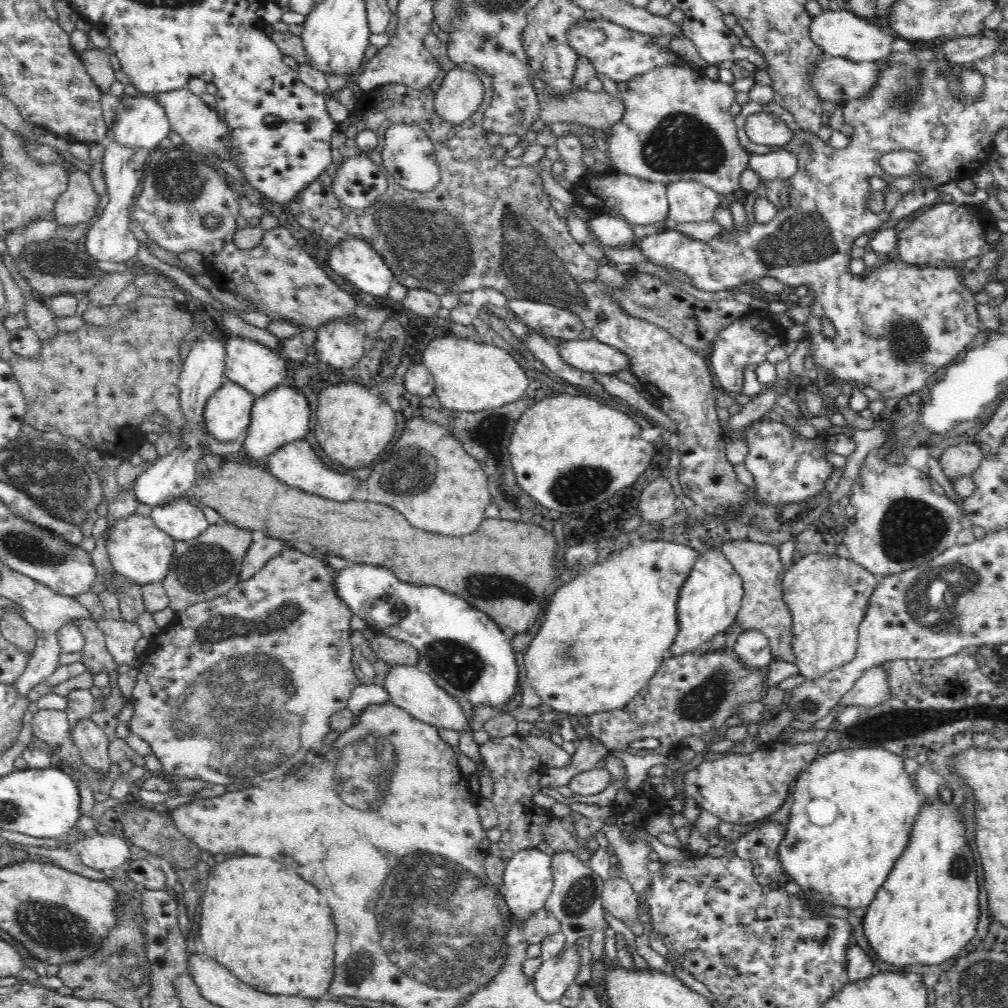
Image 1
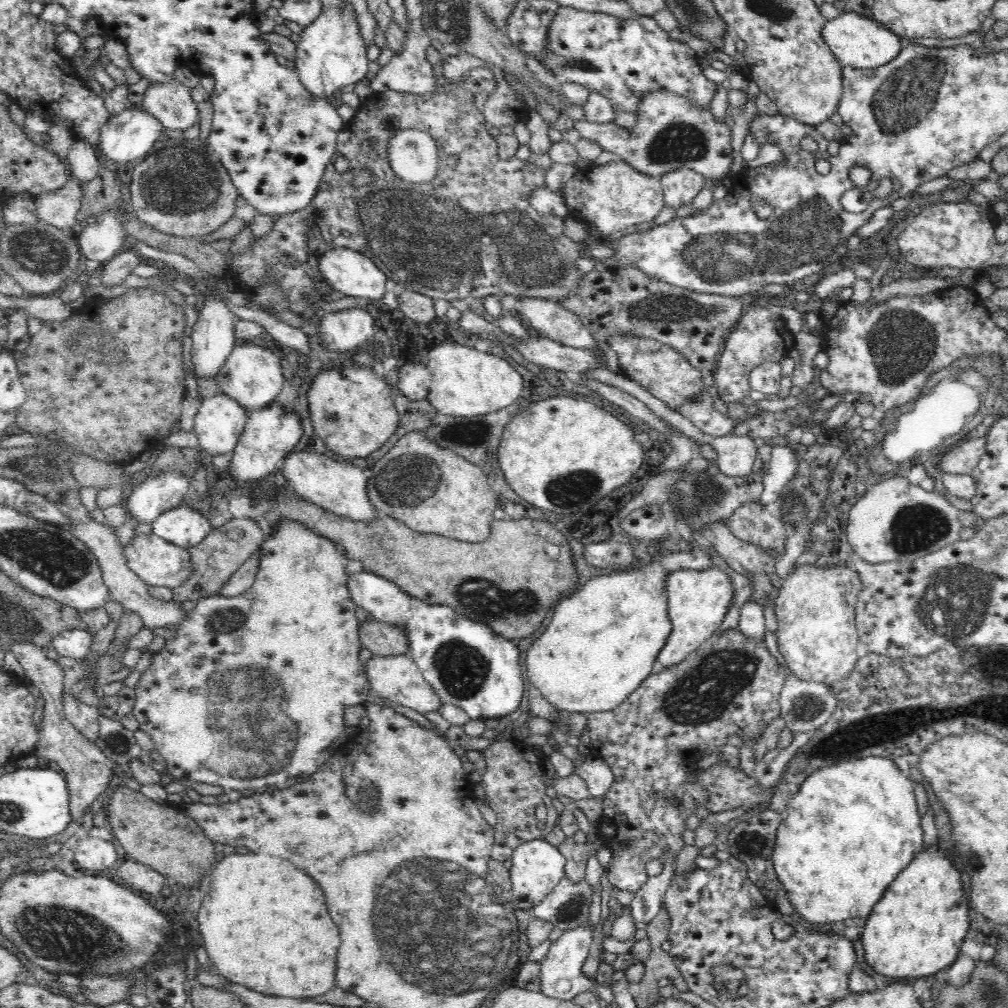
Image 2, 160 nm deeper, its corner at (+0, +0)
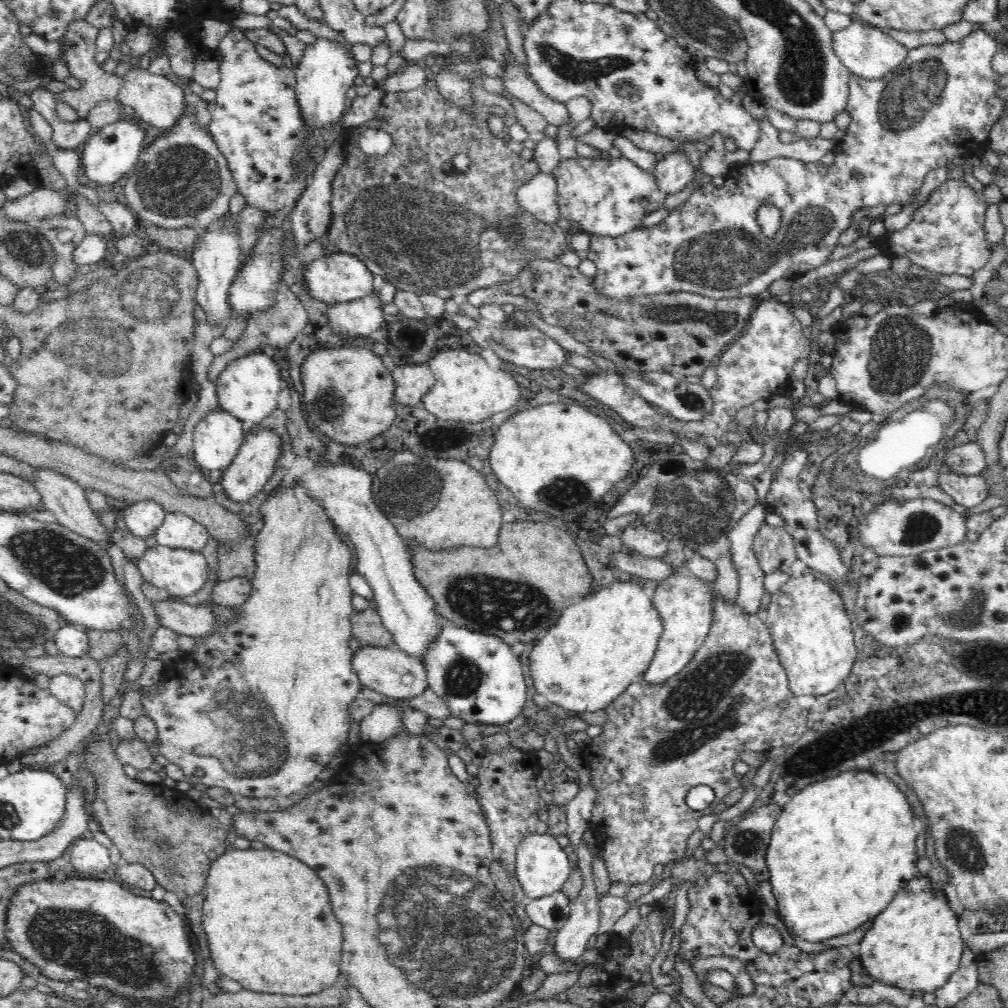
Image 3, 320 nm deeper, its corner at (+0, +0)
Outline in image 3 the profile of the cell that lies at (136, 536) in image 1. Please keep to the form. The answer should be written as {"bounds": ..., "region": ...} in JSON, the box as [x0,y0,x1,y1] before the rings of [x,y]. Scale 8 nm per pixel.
{"bounds":[136,544,210,598],"region":[[[159,544],[153,548],[146,547],[146,552],[142,554],[142,558],[138,558],[136,566],[144,581],[166,590],[172,597],[178,596],[180,598],[192,596],[192,594],[198,592],[208,582],[208,574],[210,574],[210,568],[208,568],[202,553],[192,550],[174,549],[168,546],[160,546]]]}

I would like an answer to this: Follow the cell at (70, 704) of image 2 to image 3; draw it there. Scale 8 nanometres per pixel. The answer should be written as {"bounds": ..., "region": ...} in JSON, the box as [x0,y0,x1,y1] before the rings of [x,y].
{"bounds":[49,674,85,712],"region":[[[57,674],[49,678],[49,691],[65,706],[75,712],[82,712],[85,702],[85,688],[82,680],[70,674]]]}

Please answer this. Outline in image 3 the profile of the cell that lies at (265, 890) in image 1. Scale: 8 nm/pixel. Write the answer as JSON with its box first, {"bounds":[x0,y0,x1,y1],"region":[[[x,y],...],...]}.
{"bounds":[204,849,343,996],"region":[[[229,849],[210,865],[204,900],[204,930],[214,966],[253,992],[304,996],[335,986],[341,976],[343,934],[332,914],[326,884],[304,862],[278,850]]]}

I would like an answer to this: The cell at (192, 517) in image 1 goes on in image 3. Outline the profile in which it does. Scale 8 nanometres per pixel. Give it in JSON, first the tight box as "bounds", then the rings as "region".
{"bounds":[155,512,210,552],"region":[[[168,512],[155,537],[160,546],[200,552],[210,535],[205,526],[186,514]]]}

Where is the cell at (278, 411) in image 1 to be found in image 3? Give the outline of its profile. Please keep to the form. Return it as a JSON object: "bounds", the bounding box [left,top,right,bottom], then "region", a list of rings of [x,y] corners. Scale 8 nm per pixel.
{"bounds":[221,427,286,503],"region":[[[255,427],[247,428],[247,435],[238,450],[238,454],[234,456],[234,460],[230,466],[223,469],[221,476],[222,488],[230,500],[234,502],[246,503],[250,498],[254,498],[266,484],[272,474],[274,474],[274,466],[280,454],[282,454],[281,440],[286,435],[276,430],[257,430]]]}

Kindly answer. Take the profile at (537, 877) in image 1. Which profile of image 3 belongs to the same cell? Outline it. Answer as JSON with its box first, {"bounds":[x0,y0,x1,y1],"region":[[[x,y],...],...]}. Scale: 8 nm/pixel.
{"bounds":[509,832,572,934],"region":[[[548,832],[544,834],[531,834],[523,838],[522,843],[518,846],[515,875],[522,886],[525,901],[521,901],[516,905],[515,900],[512,898],[509,902],[514,907],[518,919],[520,919],[520,926],[524,930],[524,934],[529,926],[533,924],[532,920],[528,918],[528,914],[526,914],[526,901],[554,894],[554,892],[561,890],[566,880],[568,880],[570,870],[572,870],[568,862],[570,860],[568,860],[568,856],[564,852],[564,848],[558,844],[556,837],[553,837]]]}

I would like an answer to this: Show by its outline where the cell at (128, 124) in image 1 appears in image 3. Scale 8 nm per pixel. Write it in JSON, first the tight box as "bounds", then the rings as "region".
{"bounds":[81,120,144,187],"region":[[[119,120],[96,129],[90,138],[83,144],[81,167],[84,168],[84,176],[92,180],[98,187],[111,187],[120,178],[132,173],[143,151],[144,129],[133,122]]]}

